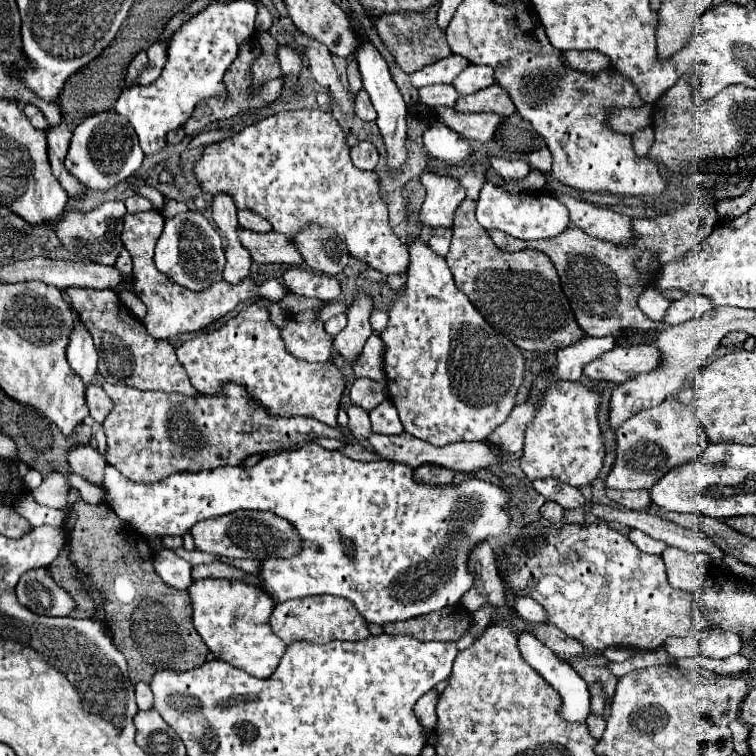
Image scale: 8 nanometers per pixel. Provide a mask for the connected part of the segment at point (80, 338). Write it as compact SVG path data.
M75 319L73 331L69 335L67 361L71 369L83 379L85 385L93 381L93 375L97 373L97 349L93 345L91 333L85 329L85 325L79 319Z

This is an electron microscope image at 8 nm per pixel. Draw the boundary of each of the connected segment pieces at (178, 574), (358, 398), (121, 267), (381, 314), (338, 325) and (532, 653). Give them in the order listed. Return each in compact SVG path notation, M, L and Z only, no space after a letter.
M163 549L163 551L155 553L153 567L155 567L157 575L163 581L167 581L167 585L171 585L177 591L185 591L193 583L193 579L191 579L191 565L187 561L183 561L181 557L177 557L169 549Z
M355 379L355 383L351 385L351 391L349 391L349 399L353 405L357 405L365 411L373 411L379 403L387 401L387 387L385 387L385 383Z
M123 249L123 251L121 251L121 255L119 255L117 263L115 263L115 269L117 269L119 273L123 273L123 277L125 277L125 279L129 279L129 277L131 277L131 255L127 253L127 249Z
M373 309L373 313L371 313L371 325L373 325L373 329L375 331L383 331L385 329L385 325L387 325L387 311L379 311L379 309Z
M343 313L343 315L337 315L337 317L331 317L331 319L323 325L323 329L325 329L325 333L327 333L327 335L335 337L335 335L345 327L345 321L347 321L345 313Z
M531 633L519 635L519 653L559 693L559 697L561 697L561 705L557 709L559 717L569 721L569 723L583 723L589 715L589 697L591 695L587 689L587 683L575 673L575 669L571 669L571 665L565 663L563 659L557 659L555 653L551 653L551 649L547 649L541 641L531 637Z

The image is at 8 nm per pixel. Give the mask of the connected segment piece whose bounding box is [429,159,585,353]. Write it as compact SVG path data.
M431 159L429 169L455 177L467 189L465 201L455 211L453 239L445 259L453 273L457 289L469 297L483 319L495 331L503 333L509 341L519 345L519 349L531 353L555 353L581 339L585 333L571 313L569 301L561 291L559 277L551 259L545 253L537 253L533 249L515 253L497 249L487 231L475 219L475 205L485 183L485 167L481 163L449 167L443 161Z

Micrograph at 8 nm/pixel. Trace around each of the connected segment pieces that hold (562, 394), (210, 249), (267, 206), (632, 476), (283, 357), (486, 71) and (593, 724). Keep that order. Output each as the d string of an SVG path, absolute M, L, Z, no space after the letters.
M555 381L539 393L535 417L525 427L521 469L529 479L559 479L573 487L591 485L605 459L605 441L599 427L601 395L579 381Z
M199 211L179 213L165 221L165 229L155 245L155 265L171 281L191 291L207 289L209 283L221 281L221 271L225 267L221 235Z
M283 111L255 125L249 125L241 133L205 147L203 157L195 165L195 175L199 177L203 191L209 195L221 191L229 193L235 199L237 209L251 209L261 217L267 217L273 229L279 233L291 237L311 221L319 225L333 225L339 229L343 241L347 241L349 253L353 257L367 261L369 267L381 271L383 275L407 273L407 247L399 243L393 229L389 227L389 213L379 195L377 175L373 171L361 171L351 163L345 135L333 115L327 111Z
M675 397L665 399L653 409L639 411L627 419L617 431L617 461L607 477L609 489L637 491L651 489L667 471L697 461L707 449L707 437L701 425L695 425L695 415Z
M259 305L245 307L237 317L229 319L221 329L211 331L209 335L197 335L191 341L185 341L177 349L177 359L187 371L191 385L199 393L215 393L225 383L237 383L247 389L253 401L263 405L267 413L273 417L313 417L321 423L327 423L331 427L337 427L337 409L341 395L345 391L345 377L333 363L307 363L303 359L293 357L283 343L279 327L275 327L269 319L269 311L261 309Z
M469 65L455 81L453 87L457 89L459 95L471 95L477 93L489 85L495 83L493 77L493 67L483 67L483 65Z
M591 715L591 717L587 719L587 727L589 727L591 735L599 741L599 737L601 737L603 731L605 731L605 719L603 719L603 717L597 717L597 715Z

